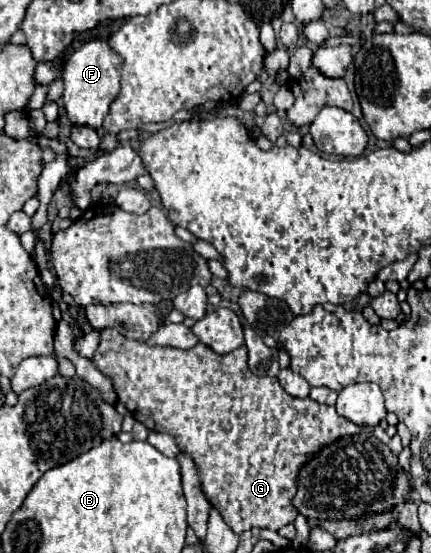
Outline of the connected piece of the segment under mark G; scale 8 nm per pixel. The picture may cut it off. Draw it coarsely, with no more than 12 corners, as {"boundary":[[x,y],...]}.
{"boundary":[[148,347],[92,363],[194,459],[238,535],[298,515],[314,453],[362,431],[246,347]]}

